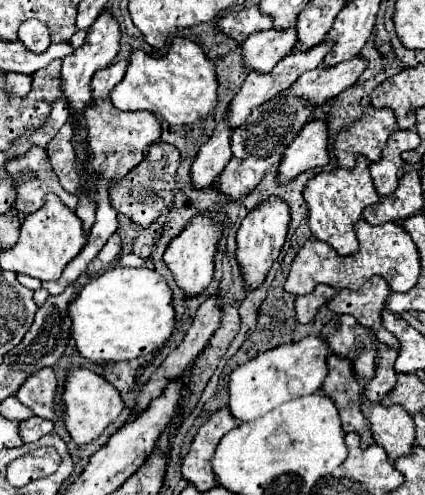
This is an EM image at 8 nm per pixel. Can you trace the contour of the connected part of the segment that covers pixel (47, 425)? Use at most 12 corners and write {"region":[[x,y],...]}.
{"region":[[31,416],[19,424],[25,442],[53,432],[53,422]]}

